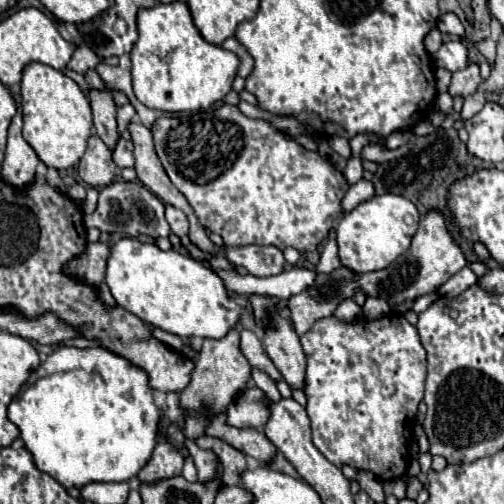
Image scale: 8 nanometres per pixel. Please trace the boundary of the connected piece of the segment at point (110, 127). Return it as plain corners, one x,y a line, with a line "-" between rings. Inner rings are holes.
89,88
87,98
91,102
93,108
93,122
95,122
95,130
97,136
113,150
113,144
119,140
117,134
117,122
115,122
115,102
113,102
113,94
107,88

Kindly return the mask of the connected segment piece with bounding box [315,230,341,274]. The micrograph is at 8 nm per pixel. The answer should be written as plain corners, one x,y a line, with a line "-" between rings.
335,230
329,232
329,238
327,238
327,244
323,248
323,254
321,254
321,260
317,264
317,272
319,274
331,274
333,270
337,270
341,266
339,262
339,256
337,256
337,242
335,242

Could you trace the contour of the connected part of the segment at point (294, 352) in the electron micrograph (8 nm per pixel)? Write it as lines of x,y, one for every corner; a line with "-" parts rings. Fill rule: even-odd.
277,314
277,332
265,332
263,344
267,348
267,356
283,374
291,390
303,390
305,388
305,352
299,344
299,336
283,316

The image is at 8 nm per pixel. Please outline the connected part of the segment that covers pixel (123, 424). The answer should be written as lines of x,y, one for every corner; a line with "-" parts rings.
63,346
59,350
55,350
51,356
47,356
47,360
31,374
31,380
23,392
19,392
11,404
9,404
9,420
19,428
19,436
21,440
25,442
25,448
31,452
37,468
49,476
53,476
61,486
65,488
83,488
91,482
125,482
133,476
137,476
137,472
147,464
153,448
155,448
155,442
157,442
157,424
159,424
159,418
161,418
161,412
159,408
153,404
153,396
151,396
151,388
147,384
147,374
129,364
125,358
121,356
113,356
111,352
105,352
105,348
85,348
85,350
79,350
79,348
71,348
71,346

